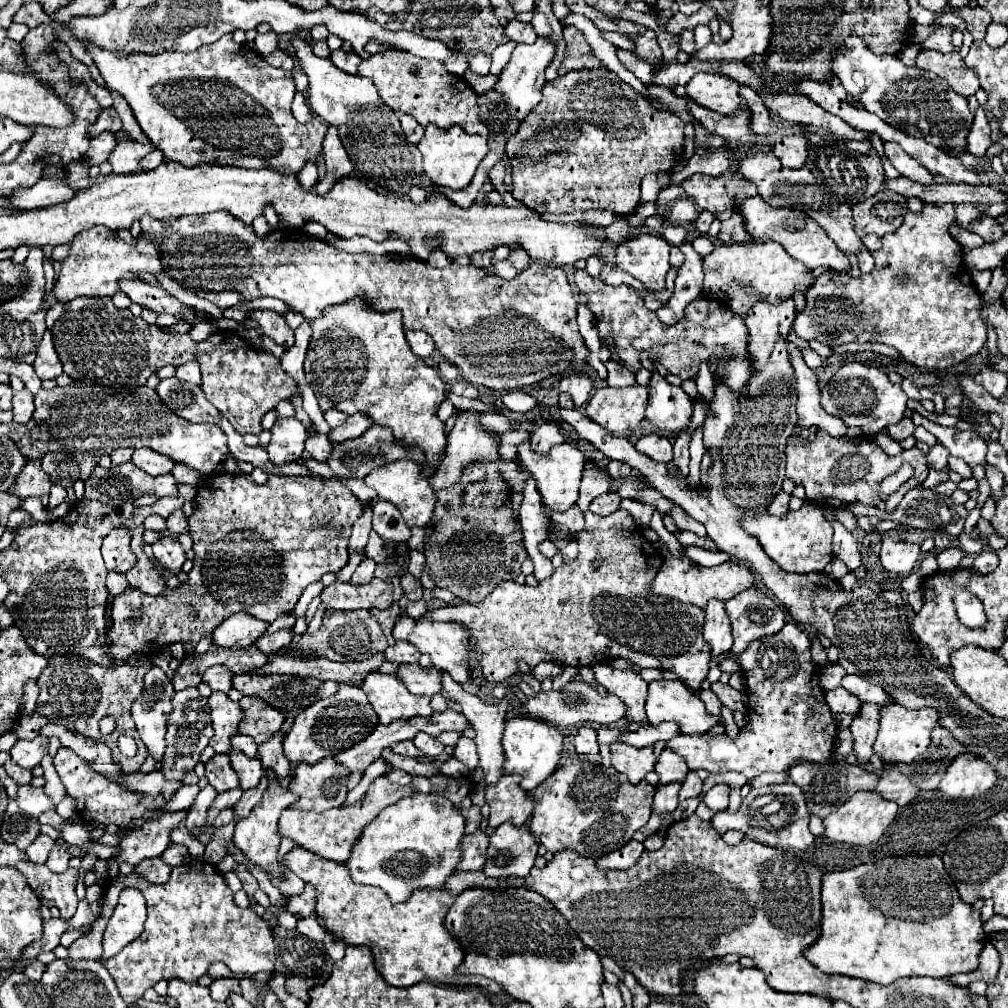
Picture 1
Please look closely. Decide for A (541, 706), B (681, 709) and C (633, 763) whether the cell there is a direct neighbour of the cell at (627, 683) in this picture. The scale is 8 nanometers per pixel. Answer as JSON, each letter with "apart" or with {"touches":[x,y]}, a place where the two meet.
{"A":{"touches":[620,699]},"B":{"touches":[645,701]},"C":"apart"}

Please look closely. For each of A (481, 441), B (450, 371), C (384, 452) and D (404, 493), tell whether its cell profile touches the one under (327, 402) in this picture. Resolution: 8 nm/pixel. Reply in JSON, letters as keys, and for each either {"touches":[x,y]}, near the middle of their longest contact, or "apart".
{"A":{"touches":[443,455]},"B":{"touches":[439,374]},"C":{"touches":[400,443]},"D":{"touches":[422,474]}}

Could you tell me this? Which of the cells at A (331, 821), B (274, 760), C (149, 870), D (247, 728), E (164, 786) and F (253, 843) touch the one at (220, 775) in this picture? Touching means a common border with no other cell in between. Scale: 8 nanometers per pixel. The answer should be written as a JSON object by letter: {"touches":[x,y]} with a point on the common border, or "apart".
{"A":"apart","B":"apart","C":"apart","D":"apart","E":"apart","F":"apart"}

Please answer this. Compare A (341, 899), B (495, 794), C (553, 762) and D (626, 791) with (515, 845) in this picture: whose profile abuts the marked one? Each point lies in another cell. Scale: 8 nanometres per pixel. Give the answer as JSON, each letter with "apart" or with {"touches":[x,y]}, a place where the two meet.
{"A":{"touches":[488,875]},"B":{"touches":[512,823]},"C":"apart","D":{"touches":[535,838]}}

